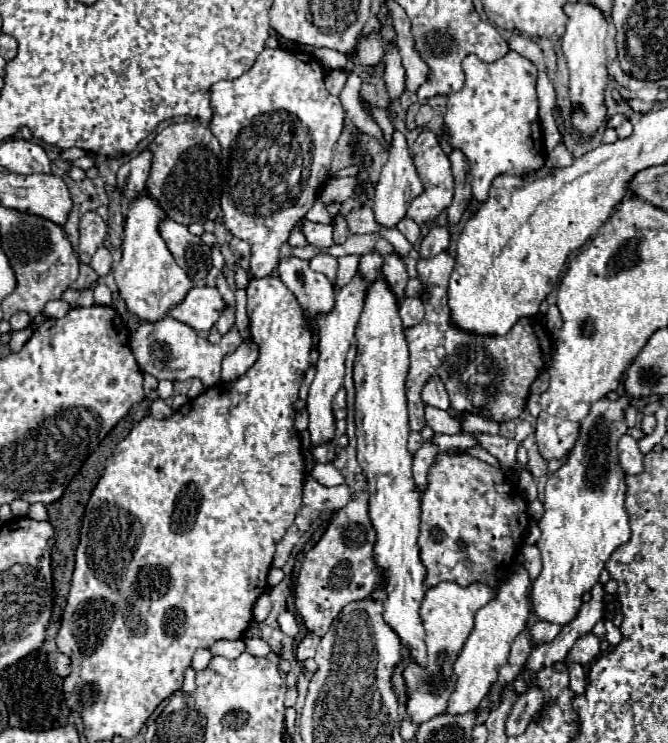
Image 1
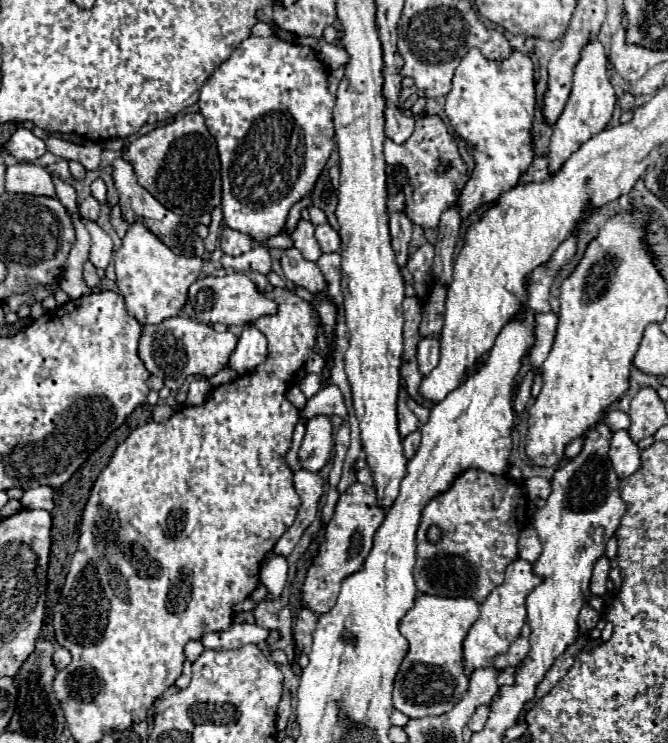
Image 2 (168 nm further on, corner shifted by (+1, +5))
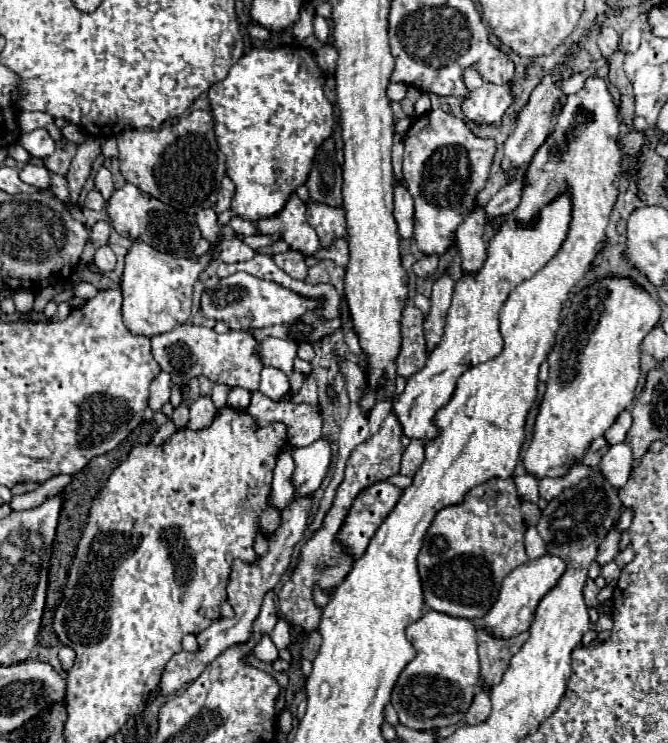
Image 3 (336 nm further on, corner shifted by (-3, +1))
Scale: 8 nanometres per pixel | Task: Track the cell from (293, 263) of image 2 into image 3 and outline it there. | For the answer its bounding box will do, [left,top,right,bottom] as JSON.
[272,250,306,280]

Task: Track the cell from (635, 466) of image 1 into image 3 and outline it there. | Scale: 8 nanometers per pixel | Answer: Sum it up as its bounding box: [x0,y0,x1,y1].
[598,442,632,488]

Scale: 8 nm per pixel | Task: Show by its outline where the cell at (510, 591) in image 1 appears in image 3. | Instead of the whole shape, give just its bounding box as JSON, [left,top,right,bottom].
[482,554,566,636]

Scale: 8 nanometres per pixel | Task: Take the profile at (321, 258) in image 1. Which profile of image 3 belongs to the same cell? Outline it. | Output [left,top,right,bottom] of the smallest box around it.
[254,192,320,256]

